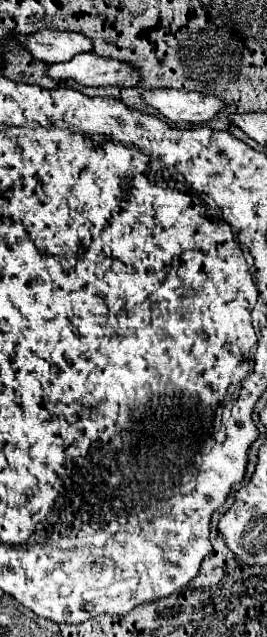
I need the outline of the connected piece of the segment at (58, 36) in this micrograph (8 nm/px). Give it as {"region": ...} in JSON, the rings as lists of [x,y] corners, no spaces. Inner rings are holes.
{"region":[[[38,31],[32,37],[20,37],[22,45],[40,61],[44,63],[60,63],[68,61],[78,53],[92,51],[90,39],[80,33],[64,33],[64,31]]]}

